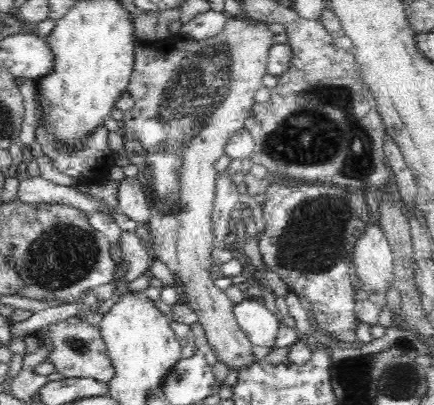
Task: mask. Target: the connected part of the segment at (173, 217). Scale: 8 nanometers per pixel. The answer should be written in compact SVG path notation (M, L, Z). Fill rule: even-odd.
M247 16L227 17L224 27L212 37L204 38L203 40L193 40L181 37L172 39L156 40L155 42L149 42L143 44L143 42L137 41L134 44L134 69L130 76L130 82L127 86L127 91L135 99L134 107L128 110L124 115L121 123L121 134L124 137L124 148L130 164L135 164L138 168L138 179L143 185L144 190L147 192L147 197L151 203L151 216L148 223L148 230L150 232L149 247L153 249L154 258L157 258L164 262L171 270L173 274L176 274L183 282L184 295L186 296L187 306L193 308L195 315L197 315L198 323L203 326L207 336L207 343L211 344L211 349L215 352L217 361L230 370L240 371L243 368L256 364L257 358L253 354L253 344L249 341L249 338L240 330L239 324L236 322L234 310L234 303L228 298L225 292L215 287L214 280L211 280L211 274L209 269L212 264L212 250L214 244L214 230L213 230L213 207L215 198L215 182L217 182L218 172L215 169L215 160L221 158L224 153L229 138L232 134L235 134L238 130L241 130L245 126L244 122L250 118L251 107L256 103L255 94L257 90L263 87L263 76L267 72L267 58L269 56L269 50L275 41L274 25L268 24L265 21L255 21L249 19Z

